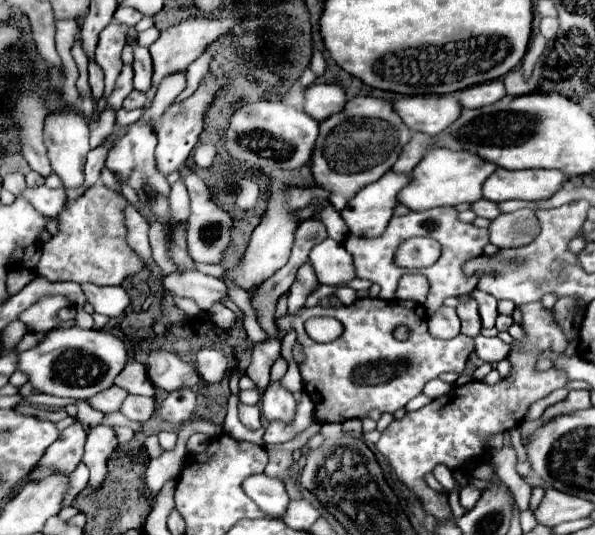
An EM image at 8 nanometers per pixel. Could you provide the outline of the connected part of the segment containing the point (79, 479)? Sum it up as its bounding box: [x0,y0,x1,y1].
[61,464,89,508]

